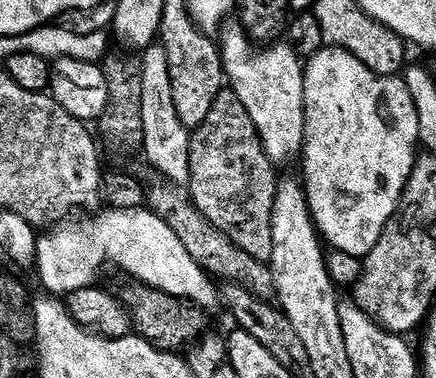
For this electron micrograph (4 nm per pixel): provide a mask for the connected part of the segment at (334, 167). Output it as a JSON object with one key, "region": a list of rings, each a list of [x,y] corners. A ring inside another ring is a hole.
{"region":[[[321,47],[321,50],[319,50],[310,61],[306,60],[304,62],[303,68],[305,70],[305,144],[303,146],[303,158],[305,157],[304,196],[307,201],[313,197],[335,197],[335,199],[337,199],[337,207],[335,207],[335,227],[328,233],[328,235],[331,235],[328,244],[332,246],[332,248],[337,248],[339,252],[346,253],[349,257],[364,259],[369,256],[369,252],[375,247],[375,243],[379,243],[381,233],[387,227],[391,215],[395,215],[395,211],[399,207],[401,196],[405,190],[405,184],[413,170],[413,164],[417,162],[419,156],[420,131],[419,115],[416,113],[416,105],[413,102],[410,91],[408,91],[408,87],[400,76],[381,77],[375,71],[371,71],[363,63],[359,63],[359,59],[355,59],[355,55],[351,55],[342,49]]]}

